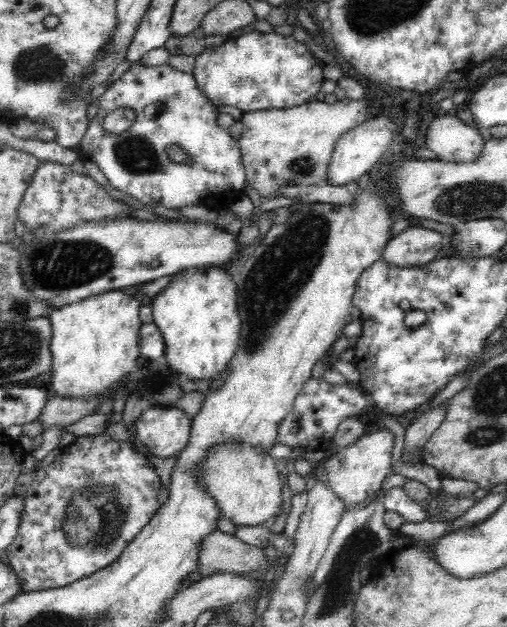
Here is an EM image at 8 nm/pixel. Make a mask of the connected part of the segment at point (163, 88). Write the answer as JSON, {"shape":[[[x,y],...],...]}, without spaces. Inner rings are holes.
{"shape":[[[167,62],[158,66],[133,64],[106,89],[98,101],[99,109],[78,144],[79,156],[83,161],[95,163],[115,189],[141,203],[161,203],[163,207],[173,210],[195,205],[219,211],[227,208],[241,194],[246,183],[246,174],[238,141],[231,137],[229,130],[217,124],[218,107],[199,90],[192,72],[175,70]],[[117,108],[133,108],[135,123],[121,135],[105,134],[103,118]],[[170,146],[181,147],[185,156],[191,160],[191,165],[180,165],[169,159],[166,149]]]}

